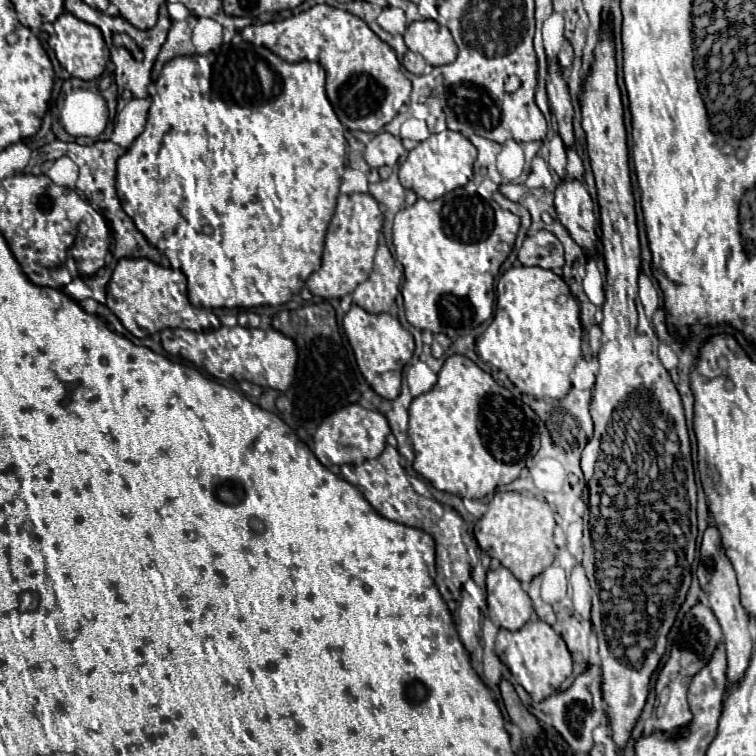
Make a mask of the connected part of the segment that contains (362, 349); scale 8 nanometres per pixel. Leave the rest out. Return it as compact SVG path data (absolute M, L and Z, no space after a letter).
M356 304L344 316L342 324L348 336L348 342L354 350L356 364L362 376L366 378L366 382L372 386L372 390L386 400L398 398L400 384L402 384L402 368L408 364L408 360L414 354L412 334L390 314L370 314Z

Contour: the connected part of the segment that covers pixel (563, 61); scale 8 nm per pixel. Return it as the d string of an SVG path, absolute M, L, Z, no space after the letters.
M566 40L564 46L562 46L562 50L560 50L560 54L558 54L558 66L560 66L560 70L570 68L572 66L572 60L574 60L574 52L572 52L570 42Z

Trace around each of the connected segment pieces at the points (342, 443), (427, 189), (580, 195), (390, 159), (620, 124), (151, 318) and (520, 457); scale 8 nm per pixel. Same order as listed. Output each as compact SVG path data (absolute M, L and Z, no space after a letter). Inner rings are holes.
M350 404L330 414L330 418L324 418L313 437L313 453L328 468L332 465L362 464L382 454L388 434L390 426L384 414L380 414L378 410L368 410L360 404Z
M444 130L440 134L430 134L424 142L412 148L406 162L400 166L398 174L404 188L414 190L418 198L434 200L452 192L454 188L466 186L466 182L472 178L474 160L476 160L476 148L472 146L472 142L464 138L460 132Z
M564 180L554 192L554 206L558 220L568 234L582 246L588 256L596 256L596 216L592 210L592 198L580 180Z
M380 132L366 144L364 160L372 168L394 166L402 154L406 154L406 150L402 146L402 140L392 136L392 134L388 134L388 132Z
M602 22L600 26L594 62L582 88L580 106L582 128L588 142L588 156L598 188L600 226L606 260L606 302L604 320L600 324L602 348L598 354L600 372L596 376L596 390L590 406L594 420L594 438L586 444L582 452L582 470L590 488L590 520L582 538L582 562L592 588L592 624L596 628L600 644L602 694L604 702L608 704L606 716L612 720L614 744L618 746L618 750L622 750L626 740L630 738L630 730L634 728L644 708L650 690L650 676L666 652L666 634L674 624L676 612L682 606L690 588L690 566L694 560L698 536L696 484L682 400L668 370L658 358L658 338L638 298L640 244L634 214L634 196L630 186L624 108L620 100L620 88L616 84L616 60L610 22ZM604 34L608 36L608 40L602 40Z
M120 258L114 274L110 278L108 290L106 290L106 306L120 318L120 322L124 324L124 328L134 334L136 338L146 338L154 332L160 332L164 328L188 328L194 332L202 332L202 330L218 330L220 322L218 318L206 310L206 308L194 308L188 300L186 294L186 276L180 270L172 270L172 268L164 268L156 262L146 262L146 258Z
M448 356L438 372L436 386L414 398L408 413L408 436L412 438L412 448L416 454L414 470L434 488L462 498L484 498L486 494L492 494L496 486L510 484L520 476L526 456L534 450L534 444L538 450L538 428L534 420L526 416L520 406L516 406L512 394L504 386L496 384L488 372L480 370L466 356Z

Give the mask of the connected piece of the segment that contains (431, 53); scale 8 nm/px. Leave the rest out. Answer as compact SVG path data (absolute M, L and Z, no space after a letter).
M434 20L412 22L404 34L404 42L412 52L422 54L430 66L450 64L458 54L450 30Z

